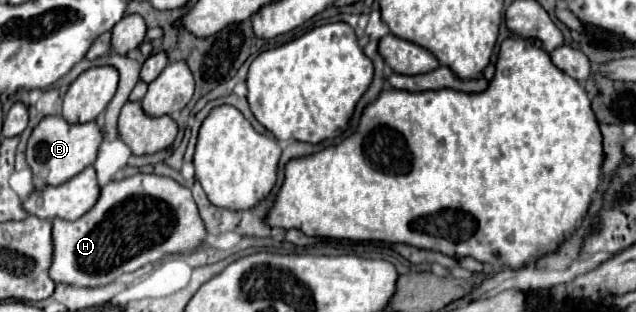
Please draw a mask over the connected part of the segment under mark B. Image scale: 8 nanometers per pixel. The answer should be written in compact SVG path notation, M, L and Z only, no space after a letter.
M45 116L41 122L33 128L33 134L27 144L27 162L33 170L33 184L37 190L45 188L47 184L57 186L79 174L83 168L91 166L97 158L99 144L103 142L103 132L97 124L85 122L85 124L69 124L63 116Z

